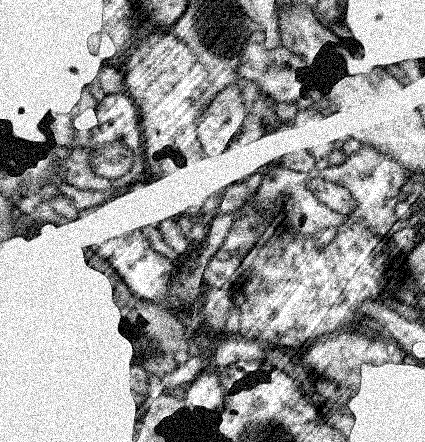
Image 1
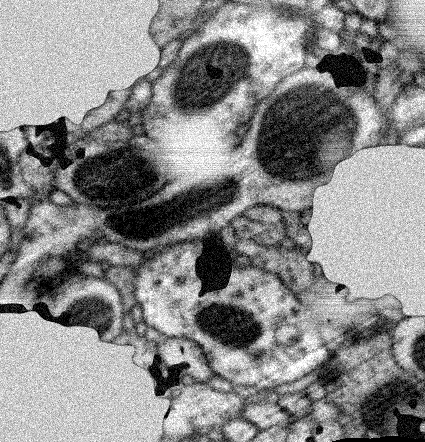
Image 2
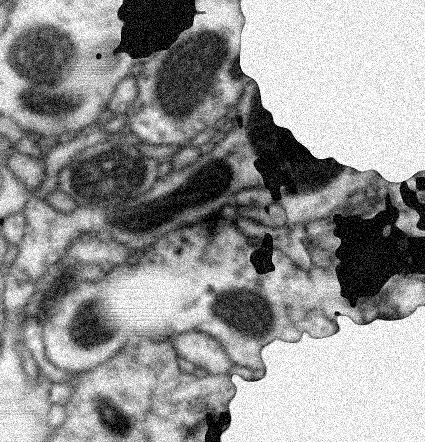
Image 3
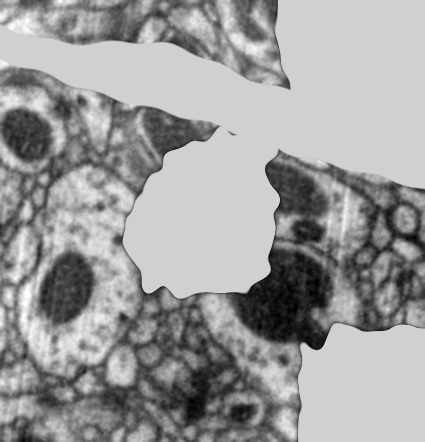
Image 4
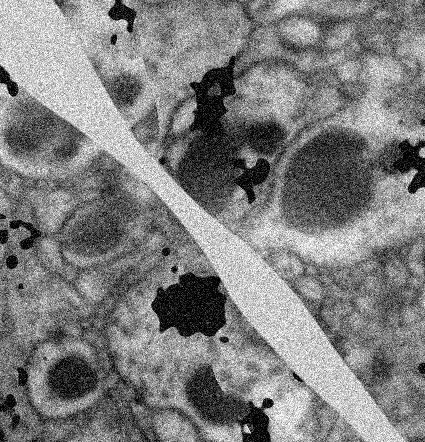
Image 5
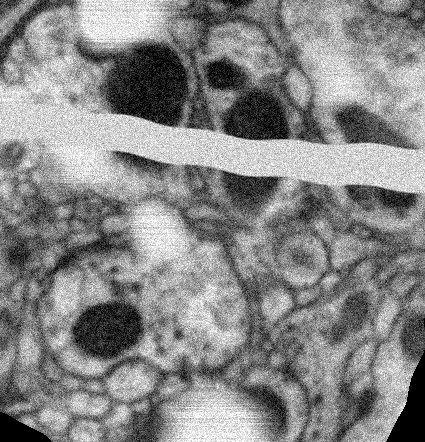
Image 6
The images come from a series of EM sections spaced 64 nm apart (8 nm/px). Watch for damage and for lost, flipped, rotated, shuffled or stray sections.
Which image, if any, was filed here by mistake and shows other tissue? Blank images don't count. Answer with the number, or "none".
1

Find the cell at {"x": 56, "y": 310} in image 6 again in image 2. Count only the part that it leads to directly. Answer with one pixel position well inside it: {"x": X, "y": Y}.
{"x": 254, "y": 332}

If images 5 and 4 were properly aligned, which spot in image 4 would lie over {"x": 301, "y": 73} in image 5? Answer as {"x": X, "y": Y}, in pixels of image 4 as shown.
{"x": 368, "y": 234}

